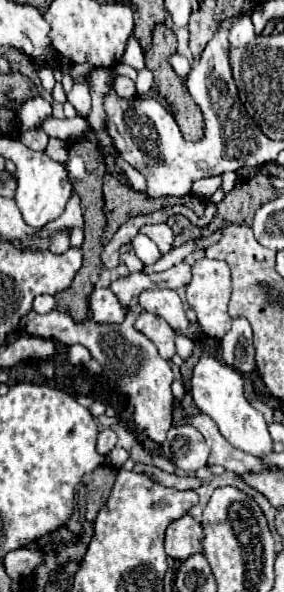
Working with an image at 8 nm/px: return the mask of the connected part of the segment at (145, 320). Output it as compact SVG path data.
M144 311L136 319L136 329L140 333L144 333L158 347L158 353L164 359L170 359L176 353L174 351L174 329L164 319L160 319L160 317Z

